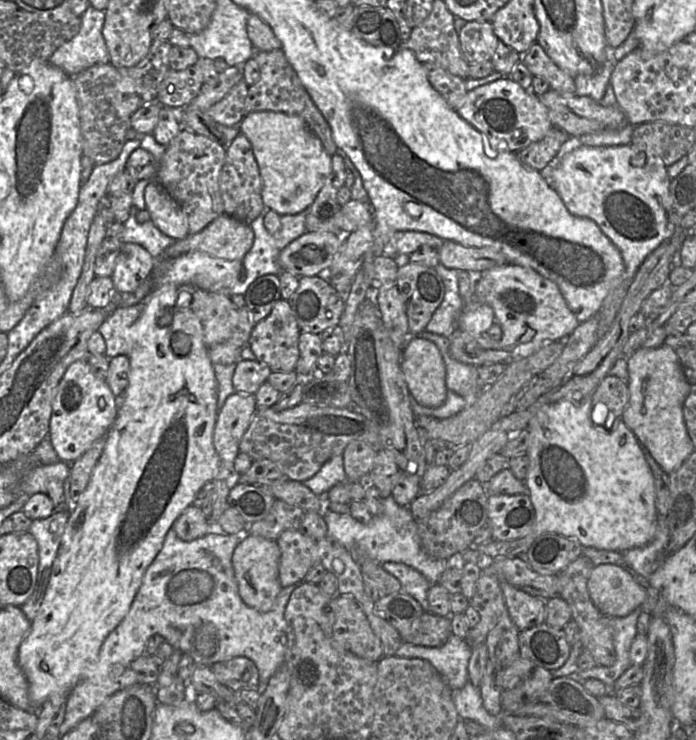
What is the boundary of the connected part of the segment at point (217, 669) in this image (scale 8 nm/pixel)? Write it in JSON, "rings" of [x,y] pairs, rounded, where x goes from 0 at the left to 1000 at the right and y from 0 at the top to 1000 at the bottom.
{"rings":[[[338,888],[307,896],[303,901],[312,919],[338,935],[371,932],[372,908],[364,893],[353,888]]]}

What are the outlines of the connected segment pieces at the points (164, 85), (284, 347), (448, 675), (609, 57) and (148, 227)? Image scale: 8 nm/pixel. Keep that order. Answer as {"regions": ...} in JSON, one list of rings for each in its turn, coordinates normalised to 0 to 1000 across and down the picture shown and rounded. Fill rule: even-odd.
{"regions":[[[[280,86],[259,96],[243,93],[227,118],[224,136],[263,147],[284,128],[290,114],[290,97]]],[[[402,404],[395,409],[388,424],[364,442],[353,468],[362,473],[368,486],[382,493],[389,503],[422,501],[431,481],[431,449],[414,405]]],[[[649,857],[632,874],[596,873],[580,868],[568,885],[615,893],[641,919],[648,932],[658,932],[674,920],[672,896],[677,882],[678,877],[668,865]]],[[[872,62],[871,82],[866,89],[851,101],[829,101],[826,107],[828,124],[830,130],[846,130],[864,138],[868,131],[869,120],[876,112],[878,100],[886,85],[882,76],[882,65]]],[[[190,277],[184,296],[177,301],[178,314],[172,324],[175,328],[200,330],[226,351],[231,349],[234,339],[253,324],[233,315],[217,296],[207,301],[198,301],[195,297],[198,285],[200,284]]]]}

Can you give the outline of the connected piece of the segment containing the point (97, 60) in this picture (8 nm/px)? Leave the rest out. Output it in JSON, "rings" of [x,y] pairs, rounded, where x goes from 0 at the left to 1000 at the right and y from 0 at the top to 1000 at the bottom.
{"rings":[[[128,8],[115,24],[112,46],[89,59],[70,80],[75,88],[98,101],[112,100],[136,86],[158,85],[147,46],[151,15]]]}

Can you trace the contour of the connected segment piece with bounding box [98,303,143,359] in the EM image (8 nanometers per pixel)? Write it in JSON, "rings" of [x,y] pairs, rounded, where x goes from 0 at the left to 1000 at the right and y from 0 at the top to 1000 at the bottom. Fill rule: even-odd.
{"rings":[[[205,409],[184,415],[162,415],[141,443],[152,465],[151,481],[158,485],[185,478],[185,442],[201,428]]]}

